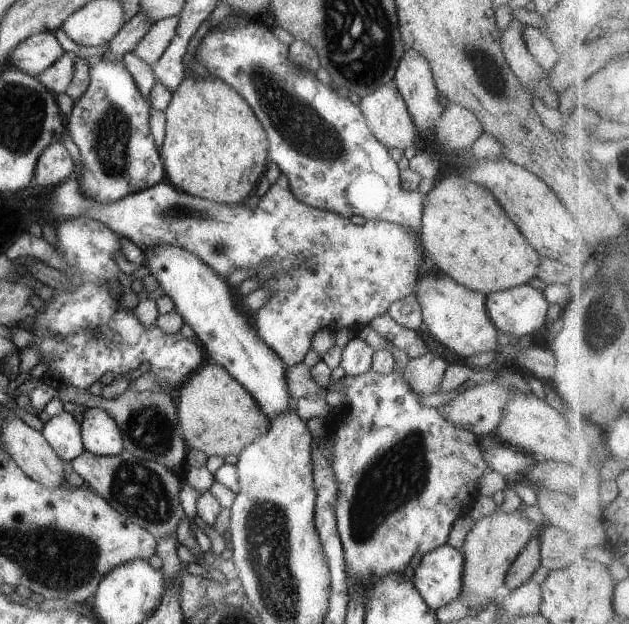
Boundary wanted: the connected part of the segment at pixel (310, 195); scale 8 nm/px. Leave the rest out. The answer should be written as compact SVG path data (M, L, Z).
M250 18L242 20L236 26L214 28L214 30L210 29L208 32L198 34L192 45L194 51L193 57L207 68L208 73L211 76L221 78L227 83L227 85L230 85L235 91L238 91L239 95L242 95L243 99L245 99L245 101L251 106L257 119L263 124L263 129L265 129L265 133L268 137L268 161L273 161L273 163L279 167L281 174L285 175L295 199L298 199L301 203L304 203L309 207L333 212L348 220L350 220L353 215L359 215L359 217L365 217L367 220L385 220L388 222L403 224L405 227L411 228L420 237L423 200L426 195L418 190L408 192L404 189L397 163L391 158L388 148L379 142L373 135L359 105L355 105L355 103L351 102L349 98L343 98L339 95L337 89L330 84L323 84L319 81L315 73L300 70L290 60L290 57L288 56L288 47L287 44L276 38L273 31L265 26L263 21Z

